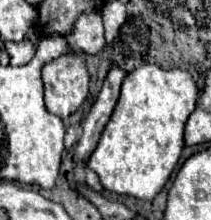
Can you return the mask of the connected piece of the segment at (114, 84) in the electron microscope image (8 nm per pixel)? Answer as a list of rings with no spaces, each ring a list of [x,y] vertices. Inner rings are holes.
[[[113,67],[109,71],[97,101],[93,103],[89,115],[83,121],[81,139],[73,149],[73,161],[75,163],[85,163],[89,159],[89,155],[95,151],[97,141],[101,137],[101,131],[105,129],[105,125],[107,125],[107,121],[115,109],[115,103],[119,99],[119,89],[121,89],[123,77],[125,77],[125,73],[119,67]]]

